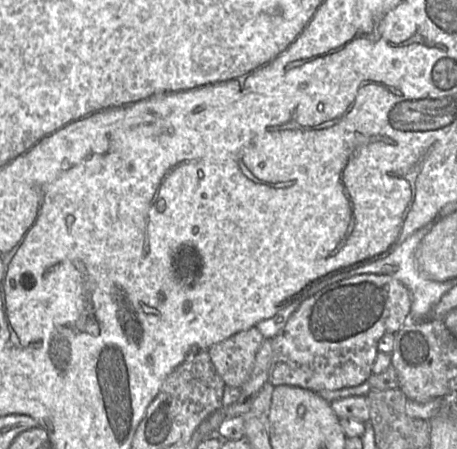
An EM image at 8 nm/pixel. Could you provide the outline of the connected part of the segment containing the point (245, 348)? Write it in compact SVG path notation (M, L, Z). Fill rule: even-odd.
M254 326L211 346L207 351L225 386L241 388L253 369L263 335Z

